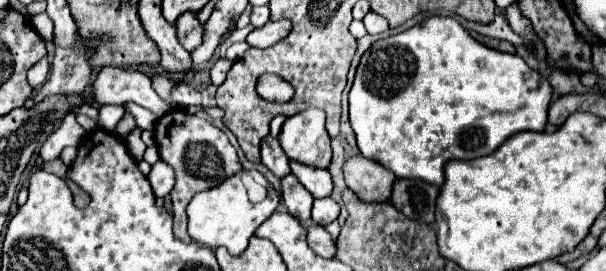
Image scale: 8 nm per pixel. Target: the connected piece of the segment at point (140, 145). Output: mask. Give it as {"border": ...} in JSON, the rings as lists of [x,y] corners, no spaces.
{"border":[[[135,128],[127,138],[125,138],[125,142],[127,142],[127,148],[129,148],[129,152],[131,152],[131,156],[139,162],[141,158],[143,158],[143,152],[145,152],[145,142],[141,140],[141,128]]]}

